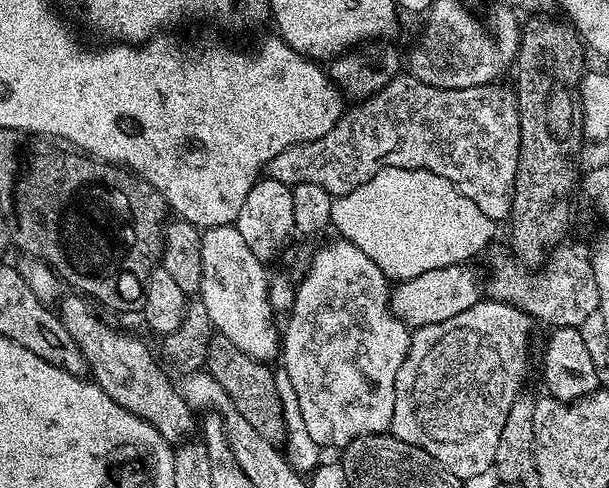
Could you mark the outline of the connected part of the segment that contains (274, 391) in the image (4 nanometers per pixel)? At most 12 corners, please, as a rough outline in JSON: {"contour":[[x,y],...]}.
{"contour":[[212,335],[204,367],[239,414],[284,439],[274,371]]}

